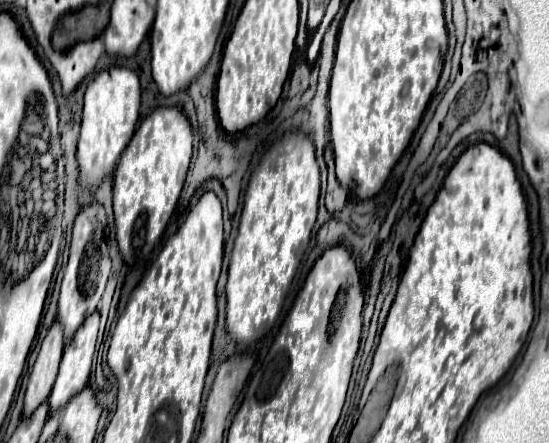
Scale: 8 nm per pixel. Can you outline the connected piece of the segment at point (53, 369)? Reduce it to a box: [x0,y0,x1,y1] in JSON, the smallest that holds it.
[24,321,64,417]

